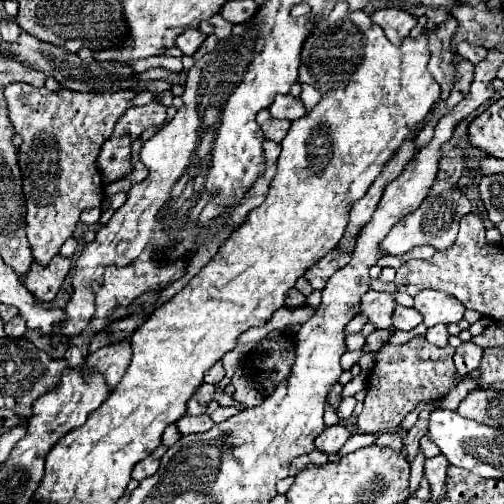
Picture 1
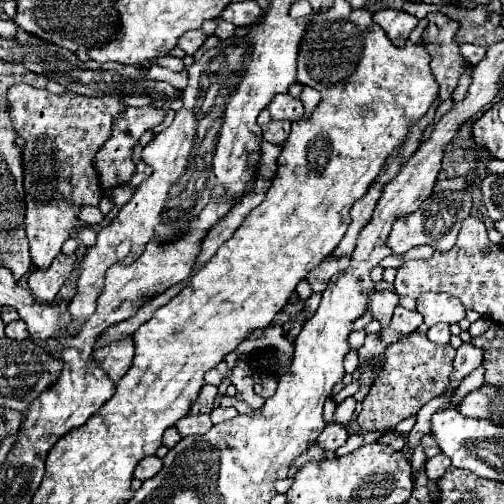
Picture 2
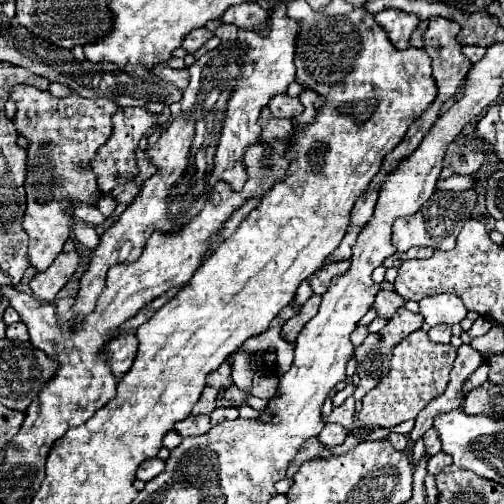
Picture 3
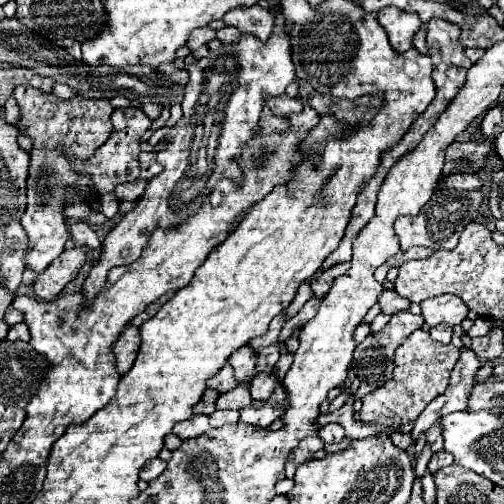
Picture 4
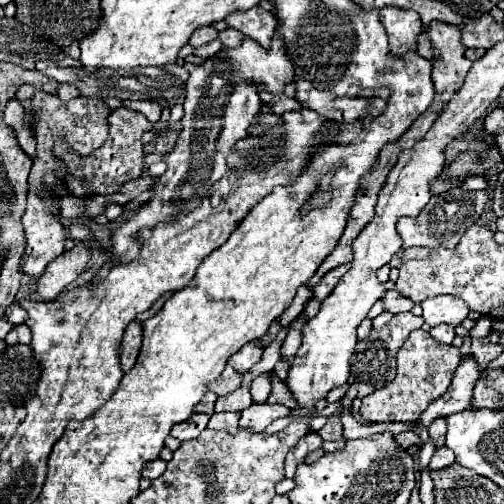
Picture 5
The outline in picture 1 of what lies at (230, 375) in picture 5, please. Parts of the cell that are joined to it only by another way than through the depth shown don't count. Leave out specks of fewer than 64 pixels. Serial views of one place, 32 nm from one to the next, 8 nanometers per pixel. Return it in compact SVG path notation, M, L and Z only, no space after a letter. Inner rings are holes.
M216 362L216 364L206 372L204 382L208 382L208 384L218 384L222 378L224 378L224 366L222 366L222 362Z

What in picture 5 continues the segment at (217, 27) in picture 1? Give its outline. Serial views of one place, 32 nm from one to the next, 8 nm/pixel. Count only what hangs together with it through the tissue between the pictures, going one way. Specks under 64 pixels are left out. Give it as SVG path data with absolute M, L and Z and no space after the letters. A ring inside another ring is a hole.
M226 28L226 30L220 32L218 38L220 38L220 42L222 42L224 46L232 46L232 48L236 48L236 44L242 44L244 34L240 34L240 32L234 30L234 28Z

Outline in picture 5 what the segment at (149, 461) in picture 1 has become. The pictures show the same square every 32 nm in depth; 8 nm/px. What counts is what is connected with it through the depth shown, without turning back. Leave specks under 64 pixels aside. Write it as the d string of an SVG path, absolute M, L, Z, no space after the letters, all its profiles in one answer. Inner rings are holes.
M156 458L156 460L152 460L152 462L148 462L148 464L144 466L142 476L148 478L148 480L154 480L154 478L158 478L164 470L166 470L166 462L160 460L160 458Z

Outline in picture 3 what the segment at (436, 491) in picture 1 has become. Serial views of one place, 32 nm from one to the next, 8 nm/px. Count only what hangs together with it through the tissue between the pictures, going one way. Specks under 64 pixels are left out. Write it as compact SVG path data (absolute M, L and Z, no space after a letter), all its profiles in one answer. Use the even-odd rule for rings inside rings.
M438 452L436 456L432 456L430 460L428 460L428 474L432 474L432 476L436 476L438 472L442 472L446 466L450 466L452 464L452 456L448 456L446 452Z

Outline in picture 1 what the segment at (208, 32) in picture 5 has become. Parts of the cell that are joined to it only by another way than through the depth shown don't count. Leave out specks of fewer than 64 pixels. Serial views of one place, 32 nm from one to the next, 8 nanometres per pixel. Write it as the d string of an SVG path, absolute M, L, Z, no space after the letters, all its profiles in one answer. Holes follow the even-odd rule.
M188 30L188 32L184 32L184 34L180 34L180 36L176 38L176 46L178 46L184 54L192 56L192 54L202 46L204 40L206 40L206 36L204 36L200 30Z

